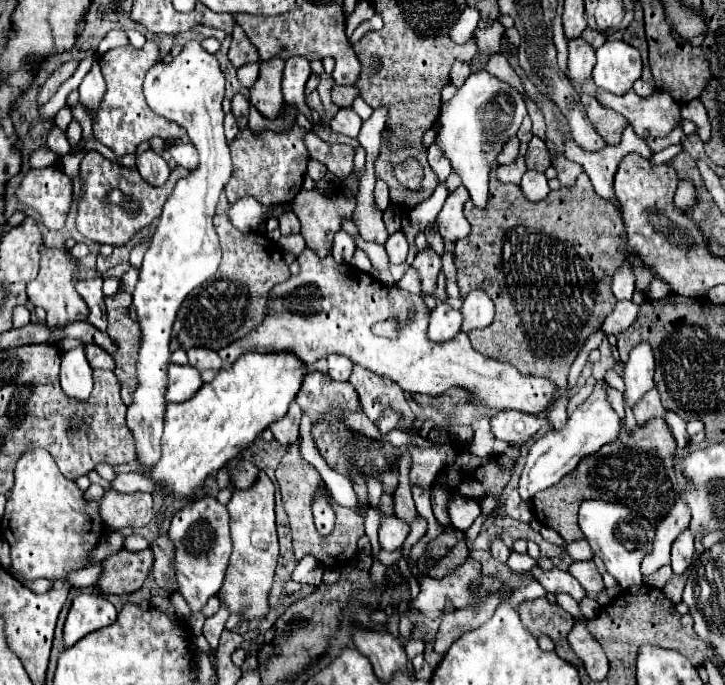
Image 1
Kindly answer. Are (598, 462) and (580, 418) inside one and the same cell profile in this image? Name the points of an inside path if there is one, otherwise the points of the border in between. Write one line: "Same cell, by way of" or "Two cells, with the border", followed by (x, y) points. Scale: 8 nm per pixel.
Two cells, with the border (531, 503), (537, 493), (556, 485), (567, 473), (573, 471), (581, 459), (596, 453), (603, 445), (616, 441), (620, 433), (621, 422)

